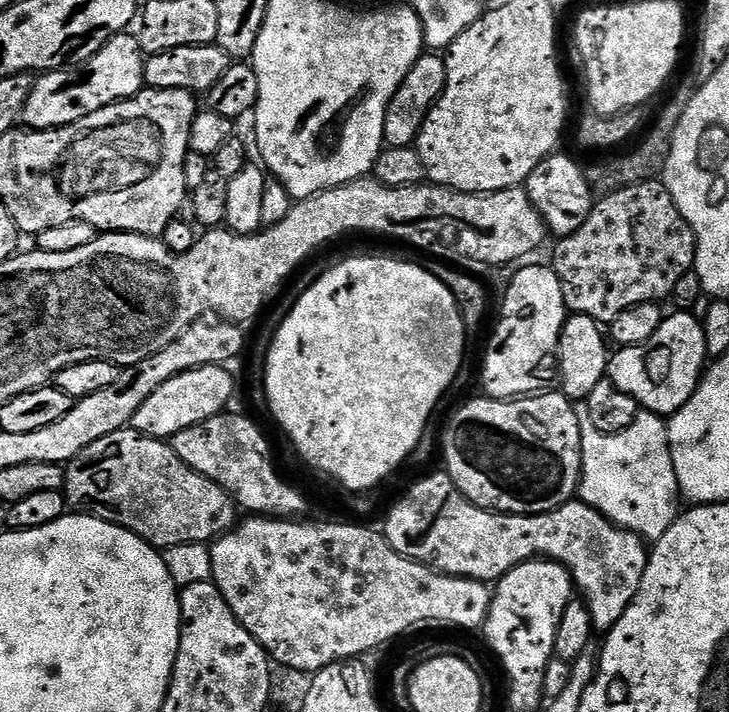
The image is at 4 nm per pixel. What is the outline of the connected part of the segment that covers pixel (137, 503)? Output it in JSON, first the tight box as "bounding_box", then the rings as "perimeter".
{"bounding_box":[62,426,238,550],"perimeter":[[[130,426],[120,428],[114,434],[106,434],[106,438],[98,438],[98,442],[86,446],[82,454],[69,460],[62,491],[69,509],[128,528],[157,550],[186,542],[208,544],[217,536],[229,532],[238,520],[238,505],[222,486],[193,472],[190,466],[186,466],[186,462],[182,462],[182,458],[178,458],[169,441],[155,440],[136,432]]]}

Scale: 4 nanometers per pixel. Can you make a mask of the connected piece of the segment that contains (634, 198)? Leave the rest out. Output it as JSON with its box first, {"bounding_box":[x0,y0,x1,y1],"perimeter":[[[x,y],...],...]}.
{"bounding_box":[550,179,704,326],"perimeter":[[[663,179],[647,180],[601,195],[580,229],[555,243],[556,253],[550,264],[562,286],[565,309],[578,316],[589,316],[601,326],[611,326],[614,318],[630,310],[630,306],[664,302],[671,292],[675,307],[680,310],[692,309],[698,296],[704,294],[702,282],[693,270],[696,267],[696,235],[690,222],[682,218],[678,206],[674,206],[674,198],[670,198],[670,190],[666,190]]]}

